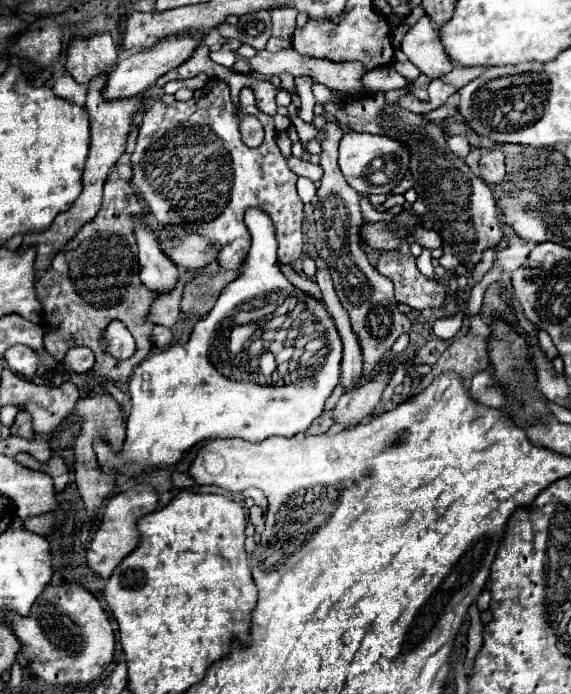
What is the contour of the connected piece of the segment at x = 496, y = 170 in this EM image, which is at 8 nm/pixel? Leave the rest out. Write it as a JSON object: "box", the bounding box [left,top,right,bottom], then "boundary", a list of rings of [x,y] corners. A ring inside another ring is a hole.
{"box":[479,150,505,184],"boundary":[[[493,150],[479,160],[479,174],[481,180],[487,184],[501,184],[505,180],[505,154],[501,150]]]}

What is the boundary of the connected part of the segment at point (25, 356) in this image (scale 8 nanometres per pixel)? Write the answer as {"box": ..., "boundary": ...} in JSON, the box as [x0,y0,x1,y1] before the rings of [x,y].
{"box":[3,344,39,380],"boundary":[[[21,344],[11,346],[3,356],[9,368],[25,380],[31,380],[39,368],[39,358],[33,350],[29,350],[29,346],[21,346]]]}

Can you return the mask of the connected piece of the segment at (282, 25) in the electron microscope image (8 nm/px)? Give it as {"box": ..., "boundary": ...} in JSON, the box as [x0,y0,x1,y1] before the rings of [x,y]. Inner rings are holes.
{"box":[271,8,297,40],"boundary":[[[277,8],[277,10],[273,10],[271,12],[273,36],[289,40],[293,36],[293,30],[295,30],[295,18],[297,18],[295,10],[289,10],[289,8]]]}

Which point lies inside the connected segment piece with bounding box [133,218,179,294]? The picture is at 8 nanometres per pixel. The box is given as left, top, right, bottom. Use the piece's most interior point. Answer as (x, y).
(157, 272)

